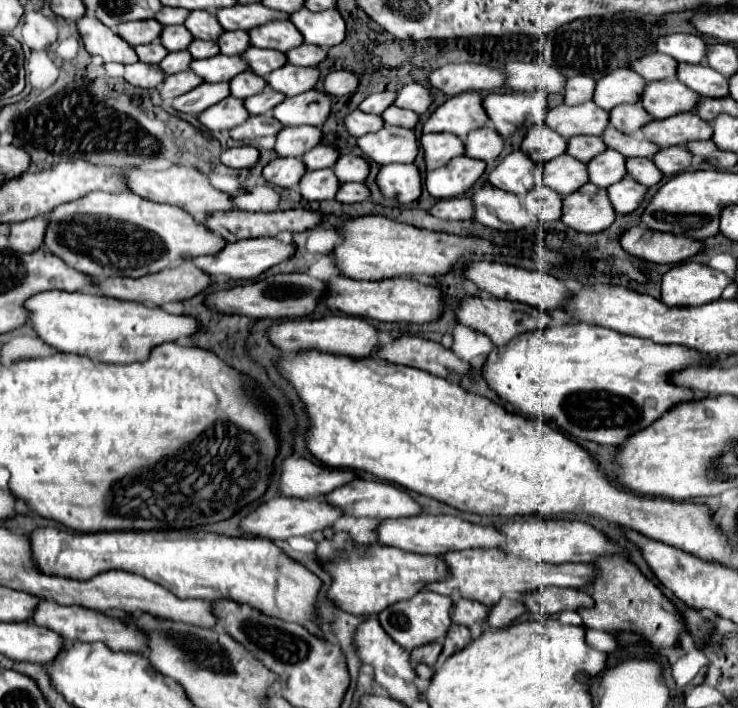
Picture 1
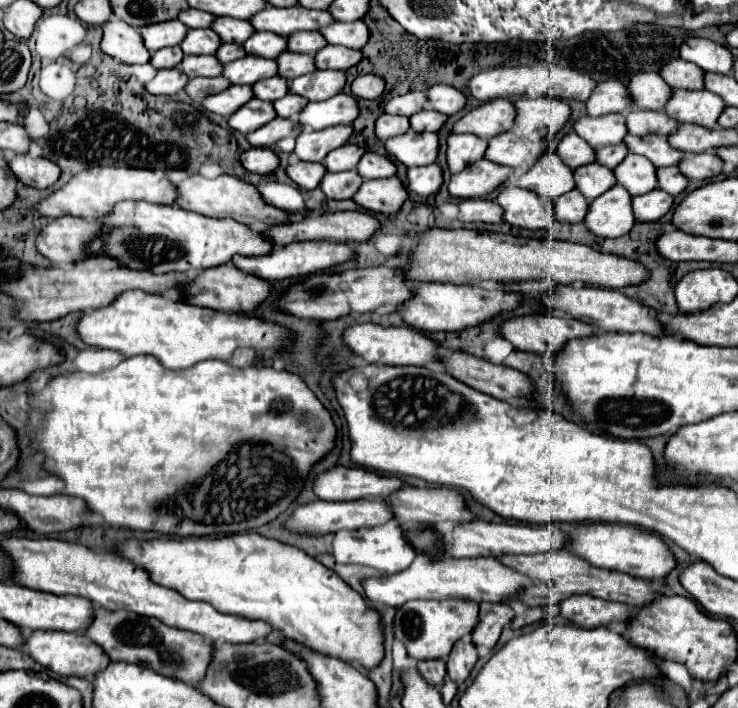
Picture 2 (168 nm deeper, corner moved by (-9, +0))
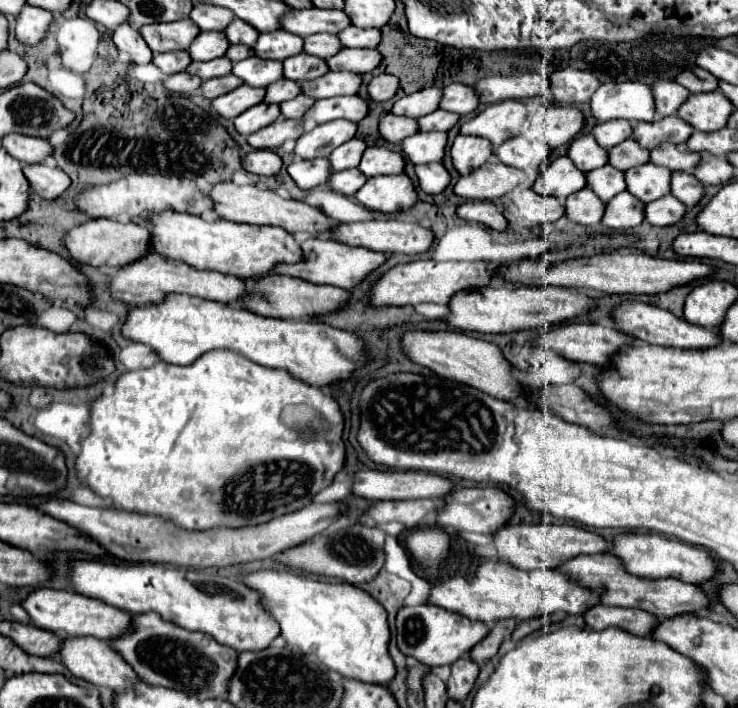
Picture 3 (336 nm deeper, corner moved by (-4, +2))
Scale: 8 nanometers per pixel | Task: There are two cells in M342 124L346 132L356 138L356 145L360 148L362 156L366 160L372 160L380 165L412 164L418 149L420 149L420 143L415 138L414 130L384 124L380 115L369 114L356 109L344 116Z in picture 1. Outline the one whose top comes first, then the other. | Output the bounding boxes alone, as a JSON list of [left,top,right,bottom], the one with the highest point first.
[[342,109,384,139],[356,124,420,164]]

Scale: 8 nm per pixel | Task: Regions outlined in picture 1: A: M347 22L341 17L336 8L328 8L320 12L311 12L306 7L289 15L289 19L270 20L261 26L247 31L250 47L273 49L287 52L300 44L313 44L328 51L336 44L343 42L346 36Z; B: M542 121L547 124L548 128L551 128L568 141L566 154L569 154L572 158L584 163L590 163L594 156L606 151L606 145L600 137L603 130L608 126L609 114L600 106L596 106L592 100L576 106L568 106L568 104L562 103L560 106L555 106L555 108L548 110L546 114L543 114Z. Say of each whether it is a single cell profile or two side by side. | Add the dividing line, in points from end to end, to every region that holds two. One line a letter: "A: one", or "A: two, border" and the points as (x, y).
A: two, border (287, 19), (298, 31), (303, 42)
B: two, border (600, 136), (578, 134), (568, 141)

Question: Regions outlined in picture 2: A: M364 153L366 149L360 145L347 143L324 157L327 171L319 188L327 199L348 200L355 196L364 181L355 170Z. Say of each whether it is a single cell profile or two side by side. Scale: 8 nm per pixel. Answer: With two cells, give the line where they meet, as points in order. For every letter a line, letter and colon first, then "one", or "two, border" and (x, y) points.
A: two, border (354, 169), (334, 172), (326, 171)

